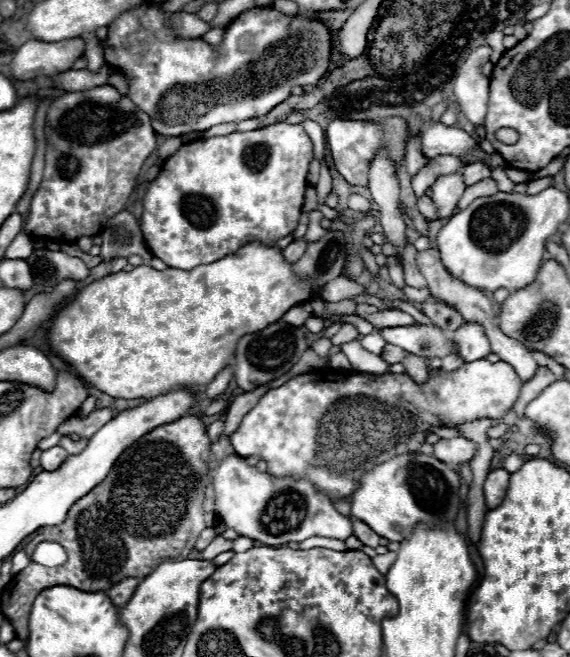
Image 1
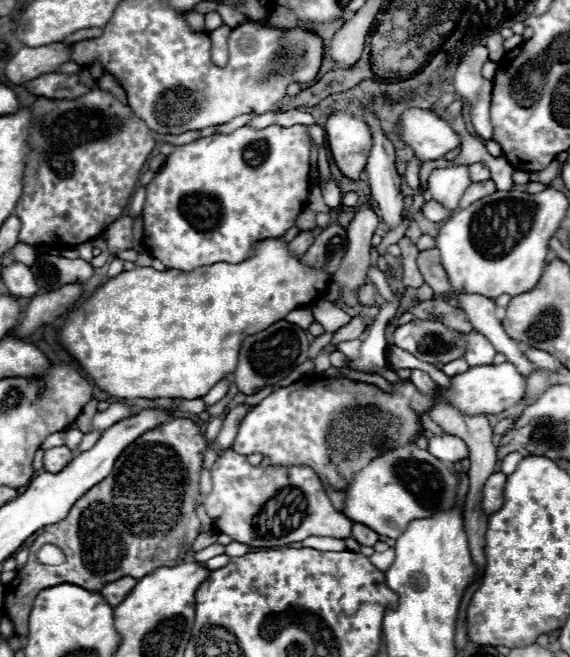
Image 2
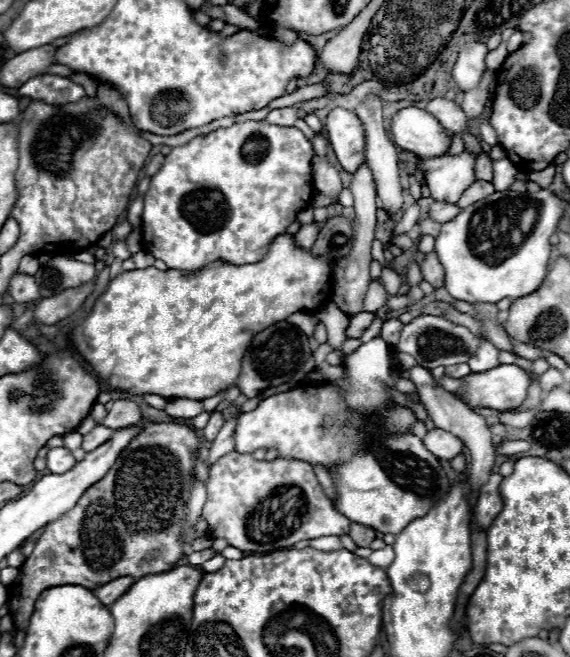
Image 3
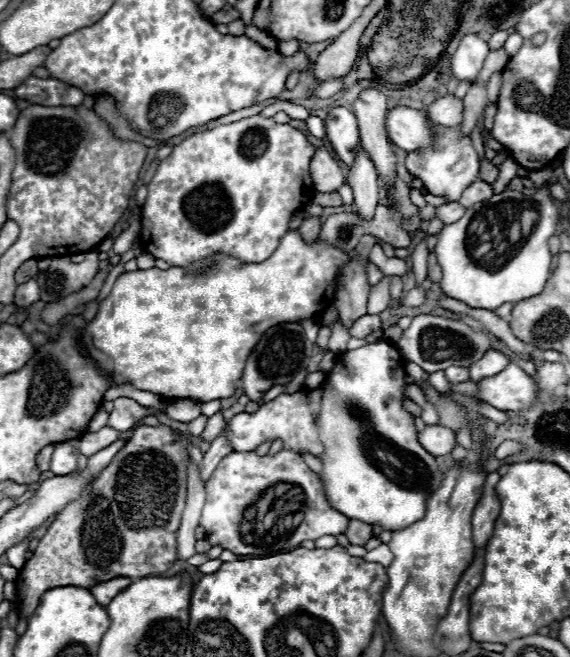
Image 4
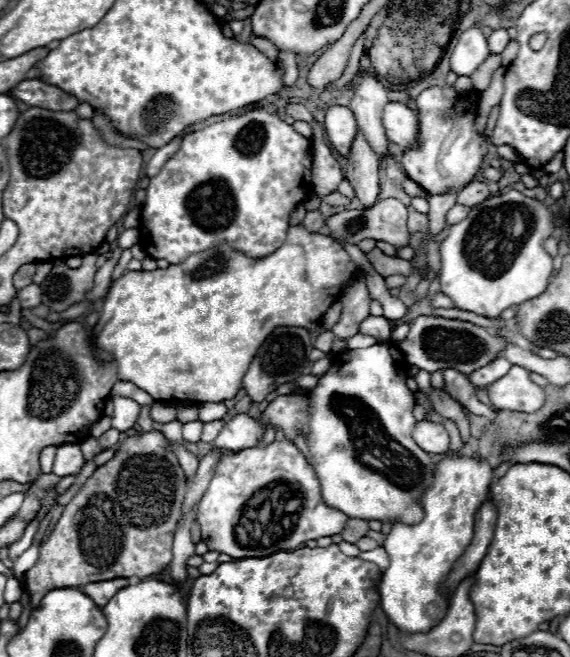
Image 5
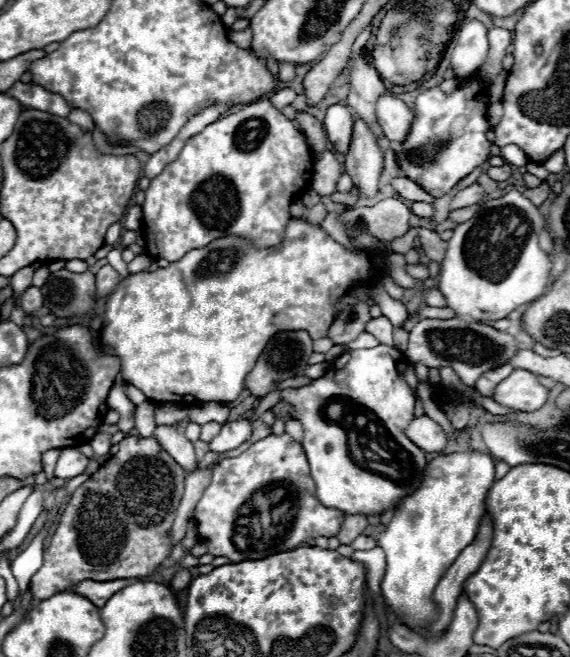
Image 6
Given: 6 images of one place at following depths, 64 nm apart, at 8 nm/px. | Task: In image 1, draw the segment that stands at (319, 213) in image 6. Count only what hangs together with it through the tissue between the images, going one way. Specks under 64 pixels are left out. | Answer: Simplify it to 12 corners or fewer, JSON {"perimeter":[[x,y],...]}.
{"perimeter":[[296,240],[284,248],[288,262],[296,260],[306,252],[306,240]]}

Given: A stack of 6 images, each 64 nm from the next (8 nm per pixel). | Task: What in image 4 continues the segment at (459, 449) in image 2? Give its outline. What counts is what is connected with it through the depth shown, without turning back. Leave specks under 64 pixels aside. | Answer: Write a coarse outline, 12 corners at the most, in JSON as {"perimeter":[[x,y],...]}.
{"perimeter":[[438,424],[418,432],[418,442],[432,456],[454,448],[454,432]]}

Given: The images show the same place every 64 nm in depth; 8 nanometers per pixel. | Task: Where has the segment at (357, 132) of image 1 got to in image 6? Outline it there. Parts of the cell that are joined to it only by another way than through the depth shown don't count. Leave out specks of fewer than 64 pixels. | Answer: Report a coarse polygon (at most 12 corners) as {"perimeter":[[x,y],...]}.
{"perimeter":[[334,104],[324,118],[332,146],[348,152],[352,114],[348,106]]}

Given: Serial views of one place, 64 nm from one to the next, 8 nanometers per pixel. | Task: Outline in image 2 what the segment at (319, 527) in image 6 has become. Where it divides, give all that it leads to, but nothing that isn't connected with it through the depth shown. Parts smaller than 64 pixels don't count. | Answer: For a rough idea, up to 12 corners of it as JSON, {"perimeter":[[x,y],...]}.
{"perimeter":[[308,466],[210,468],[204,510],[250,548],[348,538]]}

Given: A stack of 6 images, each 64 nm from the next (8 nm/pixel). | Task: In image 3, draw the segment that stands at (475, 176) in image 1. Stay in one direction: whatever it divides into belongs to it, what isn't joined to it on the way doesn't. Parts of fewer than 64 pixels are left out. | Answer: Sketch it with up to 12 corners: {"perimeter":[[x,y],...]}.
{"perimeter":[[478,154],[474,172],[476,180],[492,182],[492,160]]}

